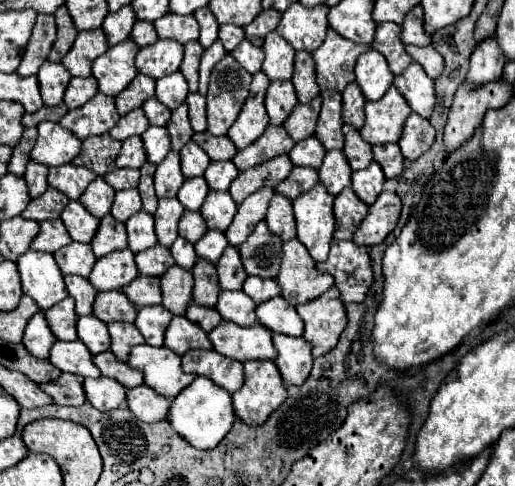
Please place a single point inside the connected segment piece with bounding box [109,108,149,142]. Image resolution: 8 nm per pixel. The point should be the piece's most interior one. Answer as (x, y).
(135, 122)

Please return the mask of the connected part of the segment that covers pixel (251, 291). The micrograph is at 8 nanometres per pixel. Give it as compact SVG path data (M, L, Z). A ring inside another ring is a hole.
M249 276L243 284L243 290L253 298L255 304L261 304L281 294L281 286L273 278L259 278L259 276Z

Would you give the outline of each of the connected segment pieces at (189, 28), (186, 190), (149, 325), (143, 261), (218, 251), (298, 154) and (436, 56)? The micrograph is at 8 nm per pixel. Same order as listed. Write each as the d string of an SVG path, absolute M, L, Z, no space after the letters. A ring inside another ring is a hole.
M167 12L163 18L155 22L155 28L159 38L171 38L181 44L187 44L199 38L199 24L195 16L179 16L179 14Z
M197 176L197 178L189 178L189 180L183 182L183 186L179 188L177 198L187 210L199 210L207 192L209 192L209 186L207 186L205 178Z
M145 306L137 312L135 326L139 328L139 332L143 334L143 338L149 346L161 346L171 318L173 318L173 314L169 310L165 310L163 306Z
M161 244L147 248L143 252L137 252L135 262L137 262L139 274L143 274L143 276L163 276L165 270L175 264L171 250Z
M207 230L205 236L195 244L195 252L197 252L199 258L205 258L205 260L217 264L217 258L221 258L225 246L227 246L225 232L221 232L221 230Z
M315 136L297 142L293 146L293 150L289 152L291 162L295 166L311 166L311 168L319 168L323 158L325 158L325 154L327 154L325 146Z
M407 46L405 50L407 50L407 54L415 62L419 62L425 68L425 72L427 72L429 78L435 80L435 78L441 76L445 60L443 60L443 56L433 46Z

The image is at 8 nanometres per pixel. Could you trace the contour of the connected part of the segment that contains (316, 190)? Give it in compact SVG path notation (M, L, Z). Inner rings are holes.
M315 184L309 192L293 200L297 238L305 244L315 262L323 262L329 254L329 244L335 230L333 196L323 184Z

